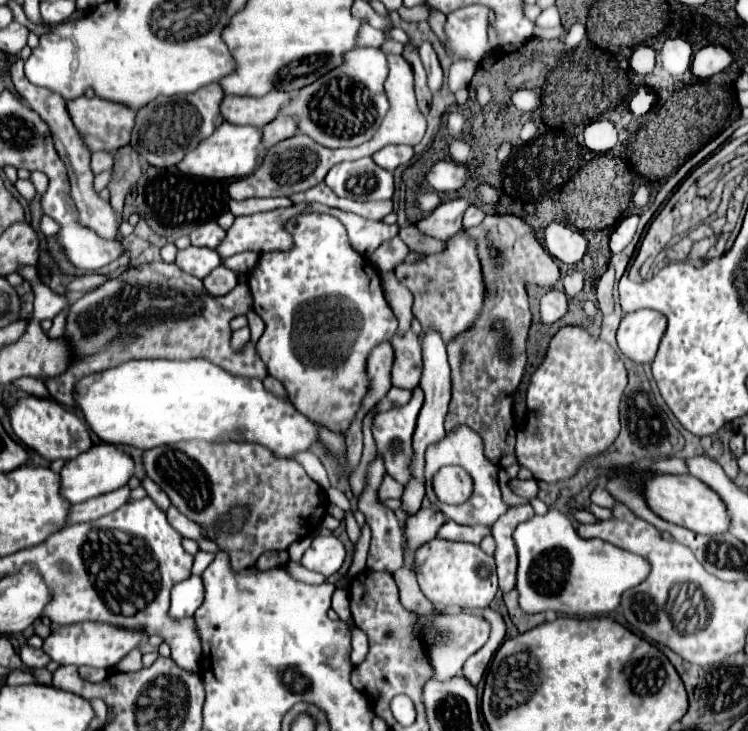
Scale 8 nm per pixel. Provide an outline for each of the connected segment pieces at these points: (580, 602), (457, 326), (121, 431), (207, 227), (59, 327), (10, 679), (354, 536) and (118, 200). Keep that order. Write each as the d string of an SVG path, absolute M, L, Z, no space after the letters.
M550 506L544 516L532 516L530 520L518 524L518 528L512 534L516 548L518 548L518 582L516 590L520 594L520 608L528 614L534 612L546 612L554 610L566 616L576 618L602 618L614 612L620 606L620 598L624 590L638 586L650 572L648 562L632 552L624 552L616 548L610 542L604 542L600 538L584 540L578 536L576 528L572 526L572 520L568 514L560 512L558 508Z
M466 228L450 236L442 252L428 254L418 262L400 264L394 270L398 282L414 296L412 312L422 324L422 334L434 330L446 344L478 322L478 318L482 316L482 306L486 302L486 284L478 258L478 246L476 240L470 238L464 230Z
M204 358L128 360L116 368L104 370L100 374L96 372L92 376L82 378L80 384L76 384L74 396L76 396L76 404L82 410L88 426L94 430L94 434L98 434L98 438L102 442L108 442L108 444L136 446L142 450L150 450L156 446L176 444L176 442L184 442L184 440L216 442L220 438L220 440L230 440L230 442L238 442L238 444L260 444L260 446L268 448L276 458L294 458L298 452L308 452L312 446L320 446L336 462L338 476L348 478L352 472L346 452L336 454L320 440L320 428L322 428L320 422L310 420L308 416L300 414L288 398L276 396L274 392L266 390L262 380L234 376Z
M205 222L190 234L190 240L192 240L192 246L218 248L224 236L226 236L226 230L222 230L216 222Z
M60 312L52 322L54 322L54 324L52 324L52 328L48 330L48 338L56 340L56 338L60 338L60 336L64 334L64 312Z
M23 671L11 672L6 678L6 684L11 686L18 686L29 683L37 683L37 681L31 674Z
M351 511L345 512L346 532L349 539L356 544L361 536L361 528L356 522Z
M124 146L124 148L116 150L114 160L116 160L114 162L114 176L112 176L112 182L108 184L110 204L118 212L122 212L126 194L136 186L136 182L142 176L142 164L140 164L138 152L132 146Z

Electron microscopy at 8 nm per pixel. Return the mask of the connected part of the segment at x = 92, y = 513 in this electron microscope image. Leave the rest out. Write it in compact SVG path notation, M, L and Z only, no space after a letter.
M122 486L110 494L86 500L82 504L72 506L72 524L76 522L90 522L94 518L100 518L104 514L110 514L124 506L130 500L130 486Z

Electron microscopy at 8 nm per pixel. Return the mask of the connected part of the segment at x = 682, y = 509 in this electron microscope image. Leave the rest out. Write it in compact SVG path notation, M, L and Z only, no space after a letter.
M692 474L660 476L660 480L652 480L652 484L648 484L648 506L664 520L698 534L724 534L730 530L730 514L724 500Z

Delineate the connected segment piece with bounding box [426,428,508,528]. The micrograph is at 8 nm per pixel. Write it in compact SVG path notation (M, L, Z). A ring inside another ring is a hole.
M456 428L456 432L446 434L446 438L440 444L436 444L436 448L428 450L428 456L426 456L426 498L432 504L436 504L438 510L442 510L446 514L446 518L454 520L456 524L464 524L464 526L482 524L486 528L492 528L496 524L496 520L508 512L508 506L502 500L502 492L500 492L500 484L498 484L498 468L494 464L490 464L490 460L484 456L482 440L470 428ZM446 464L462 466L470 474L470 478L474 480L474 492L472 492L472 496L464 504L444 504L444 502L438 502L438 498L436 498L434 490L432 490L434 474L442 466L446 466Z

